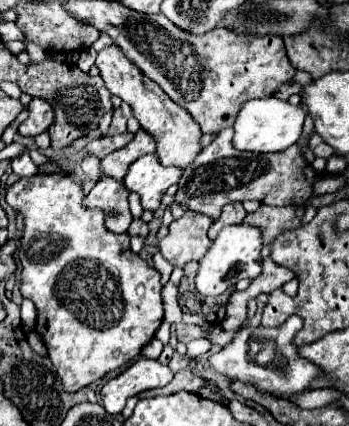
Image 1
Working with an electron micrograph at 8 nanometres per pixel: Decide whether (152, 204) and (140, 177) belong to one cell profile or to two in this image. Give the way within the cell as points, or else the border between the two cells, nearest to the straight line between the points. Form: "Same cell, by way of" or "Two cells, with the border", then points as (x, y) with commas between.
Same cell, by way of (149, 203)

